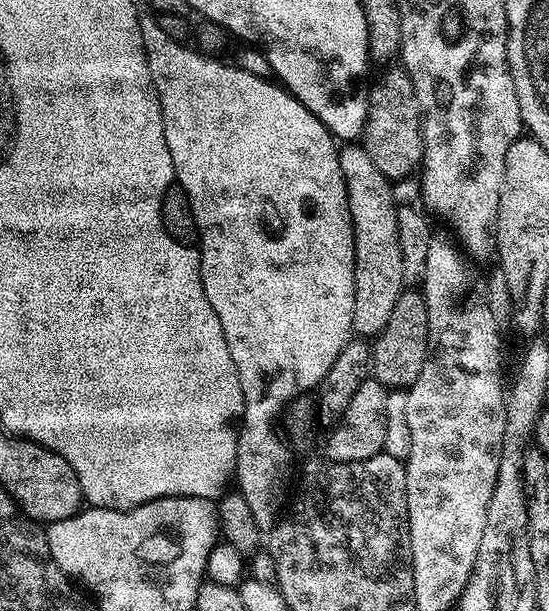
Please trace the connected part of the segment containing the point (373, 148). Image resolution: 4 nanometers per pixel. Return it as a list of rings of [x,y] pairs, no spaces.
[[[400,67],[385,72],[377,85],[369,88],[369,105],[363,133],[363,147],[371,154],[371,162],[383,170],[389,181],[414,175],[421,167],[425,143],[421,137],[421,107],[413,89],[413,78]]]

